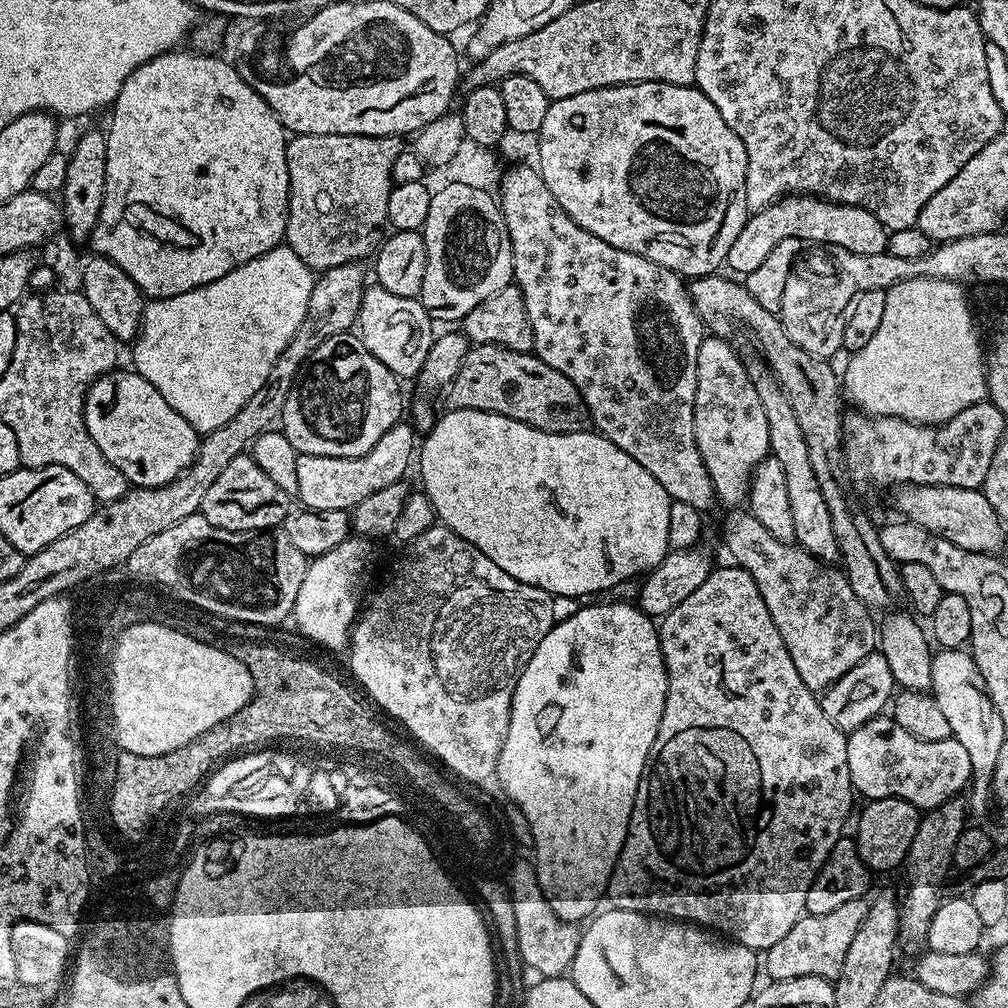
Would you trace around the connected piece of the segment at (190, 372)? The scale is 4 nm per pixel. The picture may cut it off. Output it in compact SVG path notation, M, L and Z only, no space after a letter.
M281 242L257 260L230 270L230 274L206 286L170 298L149 299L144 306L140 333L131 345L131 367L146 378L198 434L218 430L218 426L230 422L266 383L266 374L270 374L274 362L278 362L278 354L286 350L290 338L294 338L298 326L302 326L302 318L306 318L306 302L310 302L313 283L312 269L294 254L289 244Z

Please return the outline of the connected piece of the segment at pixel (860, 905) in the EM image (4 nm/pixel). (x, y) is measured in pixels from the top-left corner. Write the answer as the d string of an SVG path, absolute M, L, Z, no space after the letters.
M854 898L854 902L845 902L842 906L837 906L834 910L829 910L826 914L805 914L798 922L794 922L792 927L781 940L774 942L762 956L762 972L768 975L769 981L789 980L790 978L806 978L807 976L817 976L823 980L835 982L842 974L842 964L849 953L850 942L854 939L854 934L866 919L869 901L865 898Z

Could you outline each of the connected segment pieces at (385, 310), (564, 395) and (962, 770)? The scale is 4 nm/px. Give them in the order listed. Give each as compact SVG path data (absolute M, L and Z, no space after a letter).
M365 287L360 303L358 335L366 350L370 350L370 354L374 354L374 358L378 358L378 362L382 362L382 366L386 366L397 378L419 377L422 362L426 362L426 354L430 354L434 339L432 327L434 321L417 297L398 298L398 294L390 294L390 290L385 288Z
M497 344L469 347L462 370L446 389L452 408L473 408L514 418L534 430L550 434L574 434L589 427L588 407L574 382L546 366L532 352L515 352Z
M881 714L874 717L873 720L868 720L854 731L847 733L847 737L846 758L850 766L852 787L859 795L861 792L868 800L881 800L893 796L899 800L910 802L917 810L927 810L937 808L947 800L959 797L969 787L972 767L970 758L964 756L966 749L963 748L962 742L951 738L938 742L919 740L914 734L902 730L902 726L895 724L891 715L888 714Z

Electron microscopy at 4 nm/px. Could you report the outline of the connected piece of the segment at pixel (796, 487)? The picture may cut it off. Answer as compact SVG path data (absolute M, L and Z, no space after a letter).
M749 363L747 369L748 377L756 383L758 399L762 401L762 410L766 410L766 426L770 430L768 451L771 456L778 458L778 462L786 474L790 514L794 517L795 543L805 548L811 556L817 556L819 560L832 562L833 559L835 561L839 557L840 551L838 542L834 538L834 526L830 523L830 510L826 510L826 502L822 498L818 478L814 478L814 470L810 467L810 452L806 450L806 440L802 438L802 428L798 426L798 418L794 418L790 398L786 398L782 386L769 372L767 364Z

